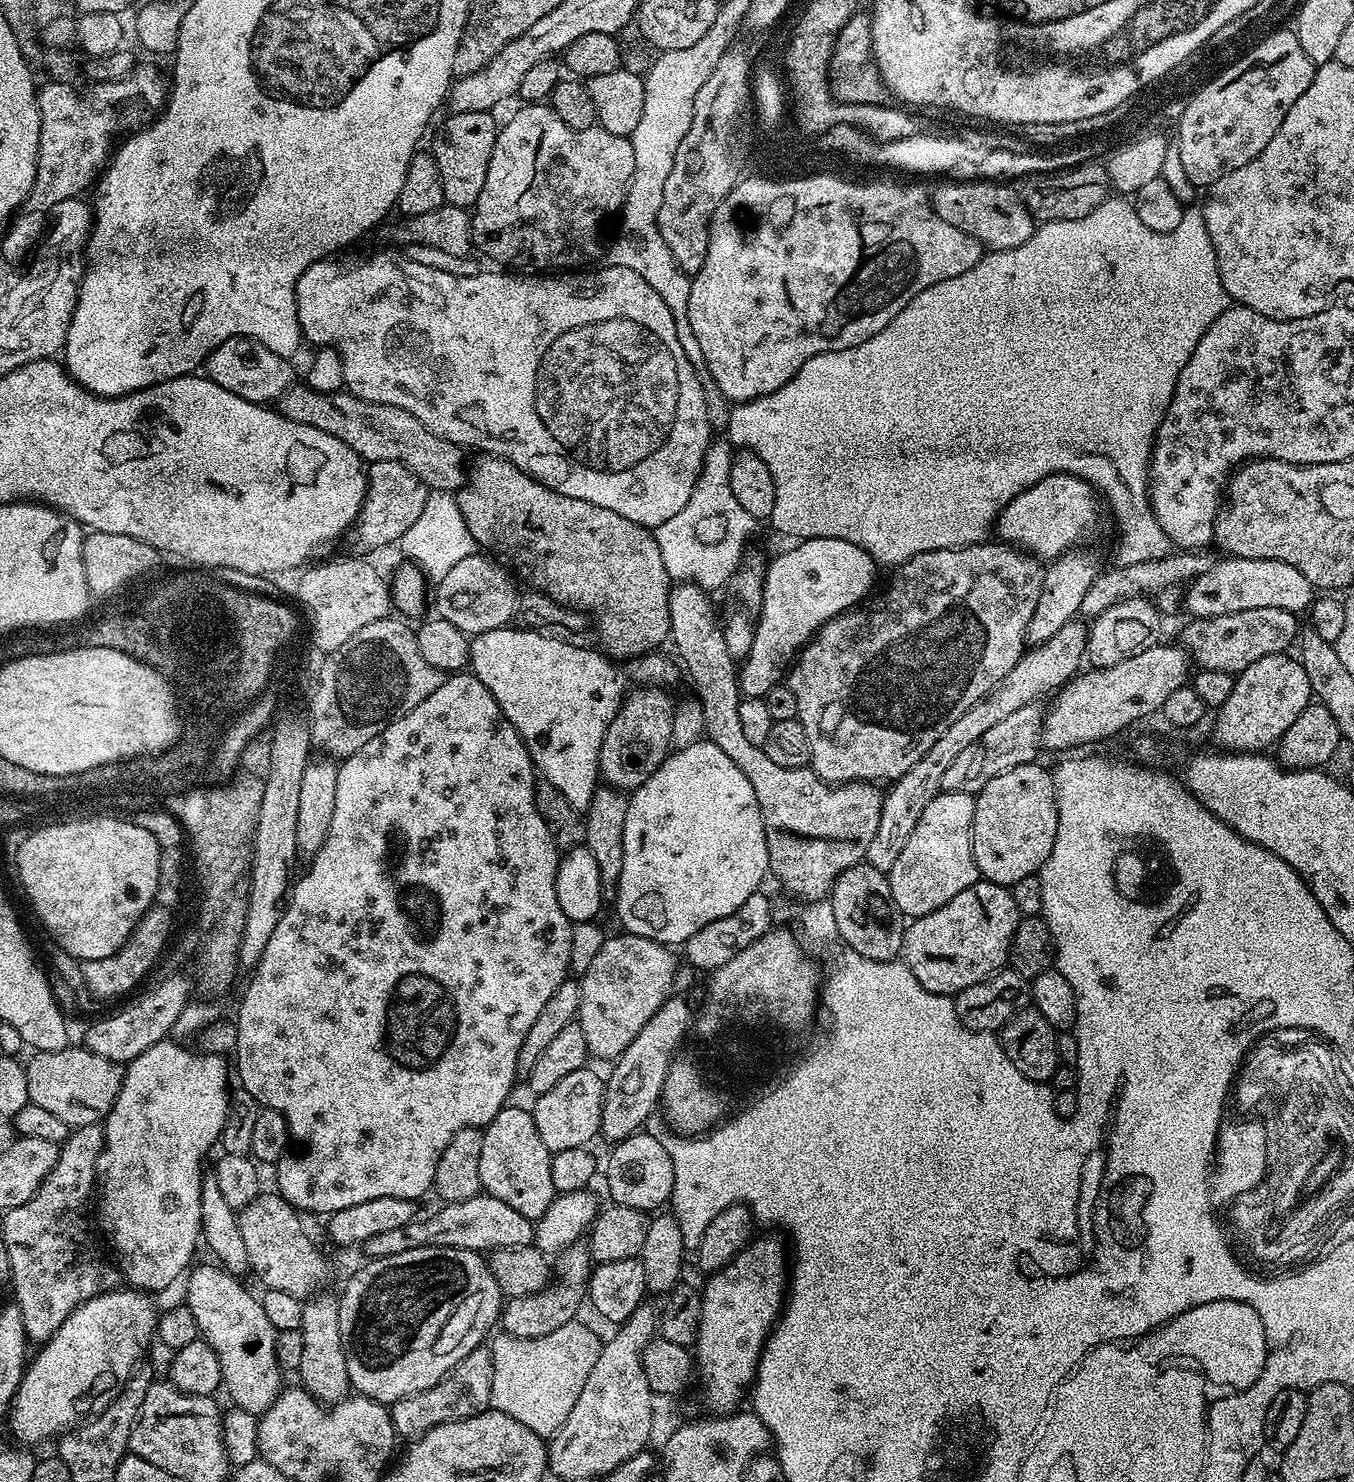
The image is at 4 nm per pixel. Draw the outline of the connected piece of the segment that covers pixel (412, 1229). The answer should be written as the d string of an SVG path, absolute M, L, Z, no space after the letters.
M481 1194L474 1198L466 1198L464 1201L445 1203L440 1207L442 1208L438 1209L433 1216L426 1217L425 1220L417 1218L411 1224L398 1226L398 1230L385 1230L383 1234L374 1234L374 1238L370 1238L362 1246L362 1252L366 1254L365 1257L377 1260L378 1258L386 1258L390 1254L402 1254L402 1250L414 1250L415 1248L427 1248L429 1246L461 1248L471 1252L491 1254L497 1248L521 1248L527 1244L532 1244L533 1221L526 1219L522 1214L518 1214L518 1210L514 1210L514 1206L506 1206L506 1202L502 1202L498 1198Z

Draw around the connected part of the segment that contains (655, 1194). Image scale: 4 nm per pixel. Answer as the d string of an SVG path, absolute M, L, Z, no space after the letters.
M648 1130L635 1132L615 1145L608 1156L608 1192L611 1203L630 1206L645 1214L655 1213L669 1203L674 1190L674 1162L663 1139L651 1136Z

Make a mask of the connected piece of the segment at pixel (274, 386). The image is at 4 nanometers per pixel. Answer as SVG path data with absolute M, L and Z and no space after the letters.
M235 336L218 345L208 355L202 368L209 380L218 382L218 386L230 390L230 394L238 394L238 398L246 398L246 402L268 406L279 401L293 387L292 368L288 364L291 363L285 357L274 354L274 350L262 346L249 336Z

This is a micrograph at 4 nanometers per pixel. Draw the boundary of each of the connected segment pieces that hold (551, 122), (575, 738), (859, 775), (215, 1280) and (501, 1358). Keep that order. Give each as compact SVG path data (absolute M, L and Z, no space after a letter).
M528 102L520 107L524 108L518 109L505 124L503 121L499 125L494 142L494 154L490 154L490 170L486 170L486 186L482 186L482 194L478 194L478 202L470 212L472 243L496 263L493 265L503 266L508 270L580 270L585 266L595 265L595 260L599 256L603 257L606 252L605 245L600 245L600 231L612 215L613 219L621 211L635 172L632 141L627 136L610 134L610 130L599 126L590 130L570 130L570 126L566 126L566 122L562 122L562 118L558 118L558 114L554 114L554 110L544 102Z
M505 626L473 635L470 640L470 672L494 694L494 702L512 723L530 754L535 771L565 795L578 813L585 813L598 787L602 738L624 702L624 676L603 651L570 646L558 638L529 632L523 626Z
M1006 542L988 544L967 544L965 548L947 548L946 550L930 550L926 554L918 554L910 558L905 564L899 565L888 584L888 593L877 600L869 599L863 606L857 606L849 611L826 621L816 631L816 635L800 649L790 671L786 676L786 683L790 690L794 690L794 698L798 698L796 719L799 720L802 730L806 730L806 738L810 738L810 765L812 771L820 775L827 784L855 784L857 782L891 782L897 780L970 706L974 706L984 695L992 689L1014 666L1026 651L1028 627L1030 618L1034 615L1034 605L1038 603L1038 594L1042 594L1042 578L1044 568L1037 557L1011 546Z
M215 1262L198 1264L186 1276L188 1309L190 1314L194 1314L194 1322L198 1322L200 1336L211 1346L214 1354L218 1354L218 1364L222 1370L222 1384L226 1392L228 1388L228 1396L232 1399L231 1403L259 1418L266 1410L270 1410L270 1406L274 1406L274 1402L282 1391L282 1383L280 1384L282 1369L276 1357L277 1330L274 1326L270 1326L270 1322L266 1318L266 1310L262 1310L259 1299L255 1295L252 1297L240 1285L241 1277L239 1275L228 1272Z
M580 1323L561 1326L554 1334L533 1340L493 1335L490 1340L494 1362L491 1407L502 1414L510 1414L510 1418L518 1418L522 1426L530 1426L539 1436L548 1438L557 1432L570 1418L602 1347L601 1338Z

